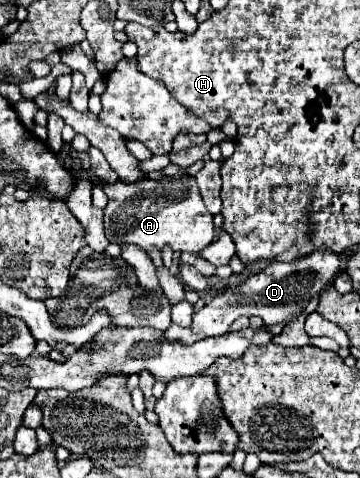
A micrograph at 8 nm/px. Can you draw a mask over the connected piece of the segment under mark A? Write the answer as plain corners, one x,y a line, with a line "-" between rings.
178,171
176,175
164,177
160,181
142,179
136,183
118,181
116,185
102,185
94,175
90,181
100,185
108,195
108,205
104,209
104,229
110,243
134,243
144,251
170,245
174,251
200,253
214,241
212,213
202,201
196,179
184,171

